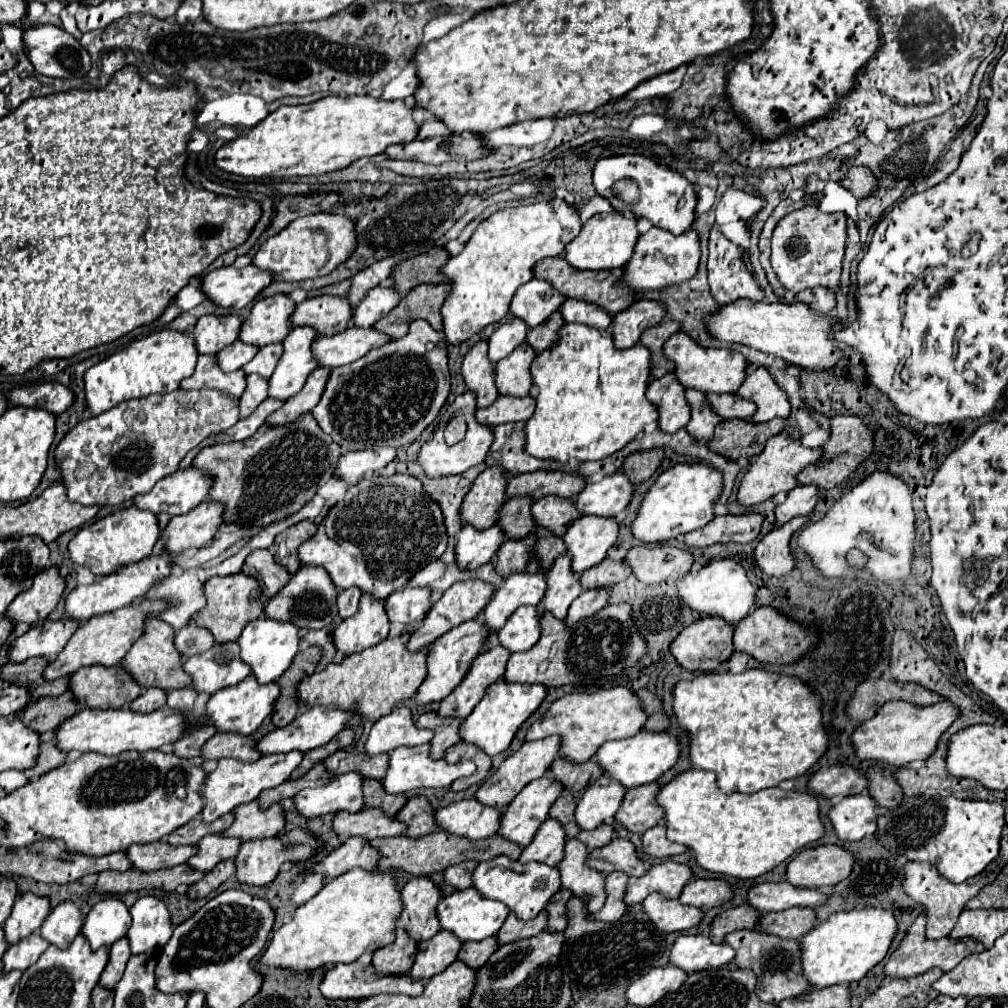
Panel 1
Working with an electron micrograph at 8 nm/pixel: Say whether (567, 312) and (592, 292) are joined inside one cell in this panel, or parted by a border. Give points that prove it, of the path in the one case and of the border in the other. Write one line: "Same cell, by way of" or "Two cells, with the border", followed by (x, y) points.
Two cells, with the border (567, 298), (583, 299), (588, 303), (599, 305), (600, 307), (603, 307), (606, 311), (608, 311), (610, 315), (613, 316)

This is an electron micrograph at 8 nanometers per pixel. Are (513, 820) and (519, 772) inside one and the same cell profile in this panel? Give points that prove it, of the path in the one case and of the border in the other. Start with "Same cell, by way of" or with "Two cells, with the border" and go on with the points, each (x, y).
Two cells, with the border (504, 809), (514, 801), (518, 793), (526, 785), (529, 785), (534, 779), (549, 773)

